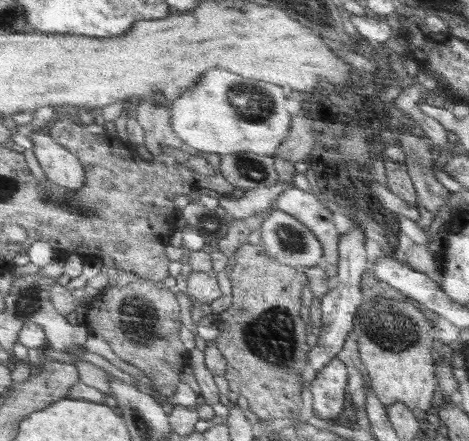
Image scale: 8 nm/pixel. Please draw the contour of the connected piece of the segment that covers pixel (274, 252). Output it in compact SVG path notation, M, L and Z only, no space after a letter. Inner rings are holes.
M276 208L265 214L258 232L267 255L283 265L311 267L324 255L321 241L302 221Z

